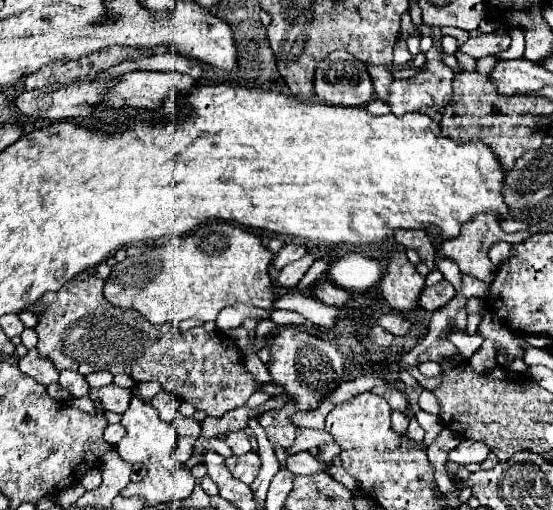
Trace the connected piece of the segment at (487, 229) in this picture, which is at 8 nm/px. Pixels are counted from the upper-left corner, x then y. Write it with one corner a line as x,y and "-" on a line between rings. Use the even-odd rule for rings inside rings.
479,214
475,218
471,218
471,222
465,222
461,226
461,234
459,238
451,238
447,242
441,244
441,250
439,254
451,258
457,262
457,266
461,268
463,274
469,274
469,276
475,276
483,282
491,282
495,278
495,264
489,260
487,252
489,248
495,244
495,242
505,241
509,244
519,244
519,242
525,242
532,234
526,231
520,231
514,233
514,235
507,235
501,230
500,222
495,214
-
465,256
465,258
463,258

